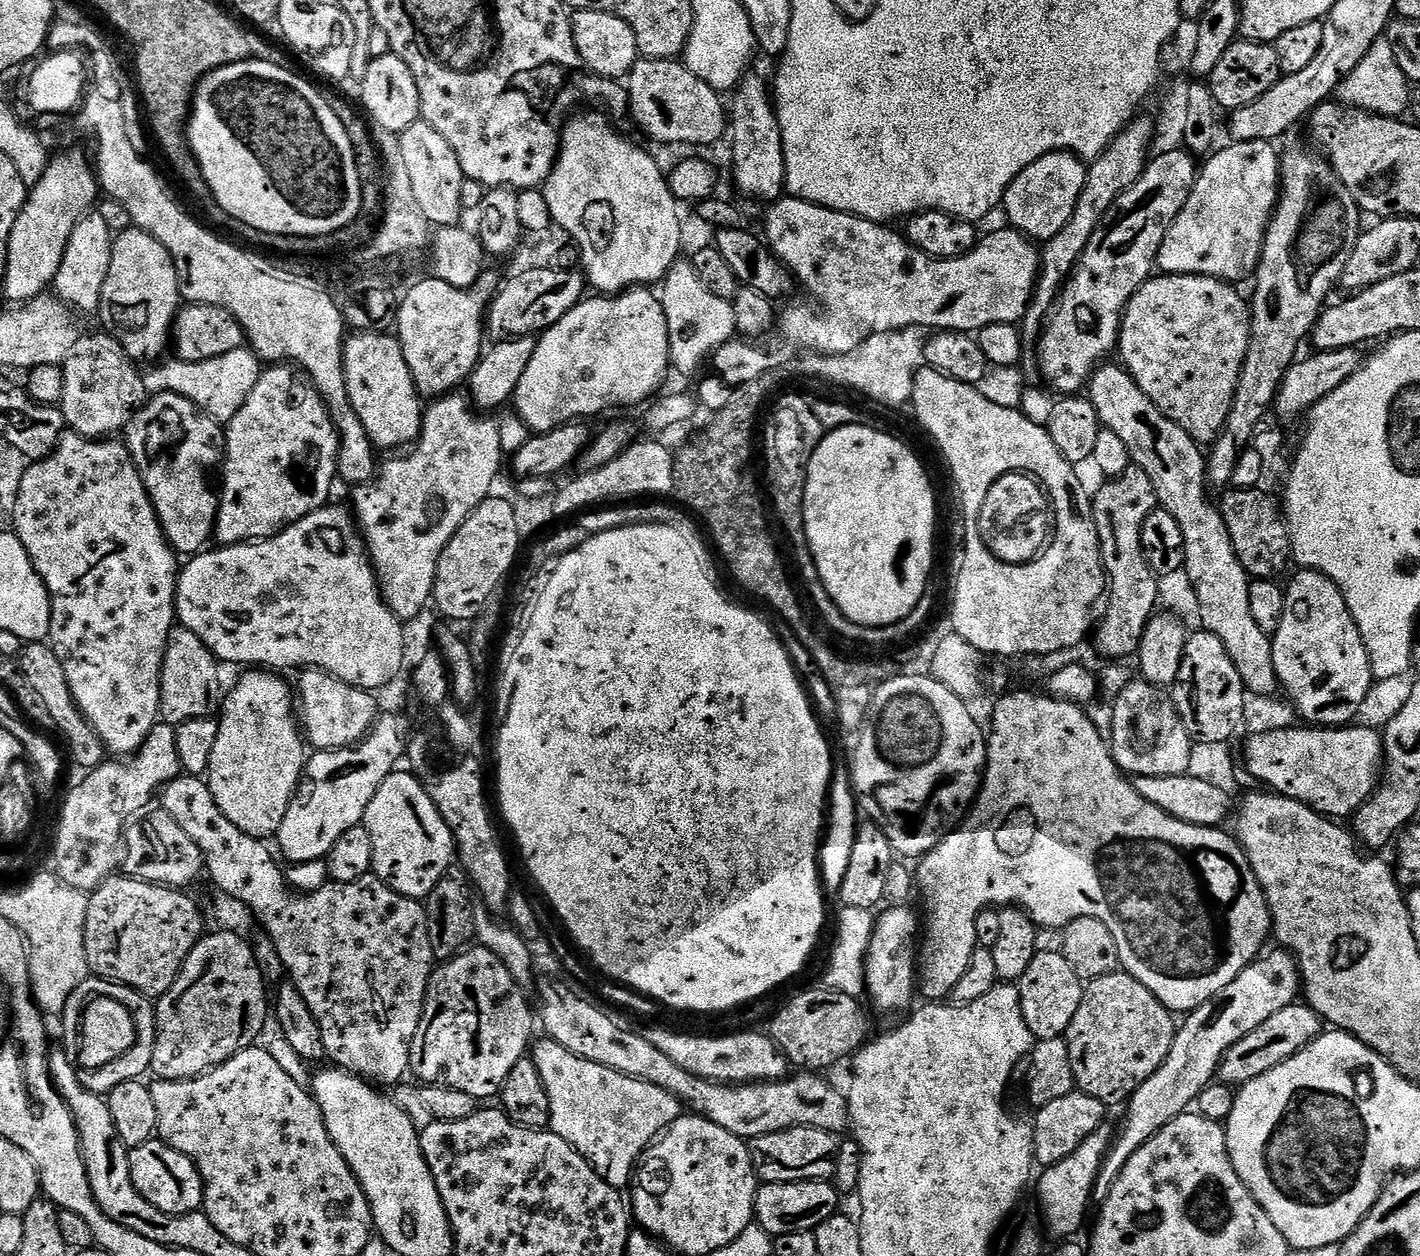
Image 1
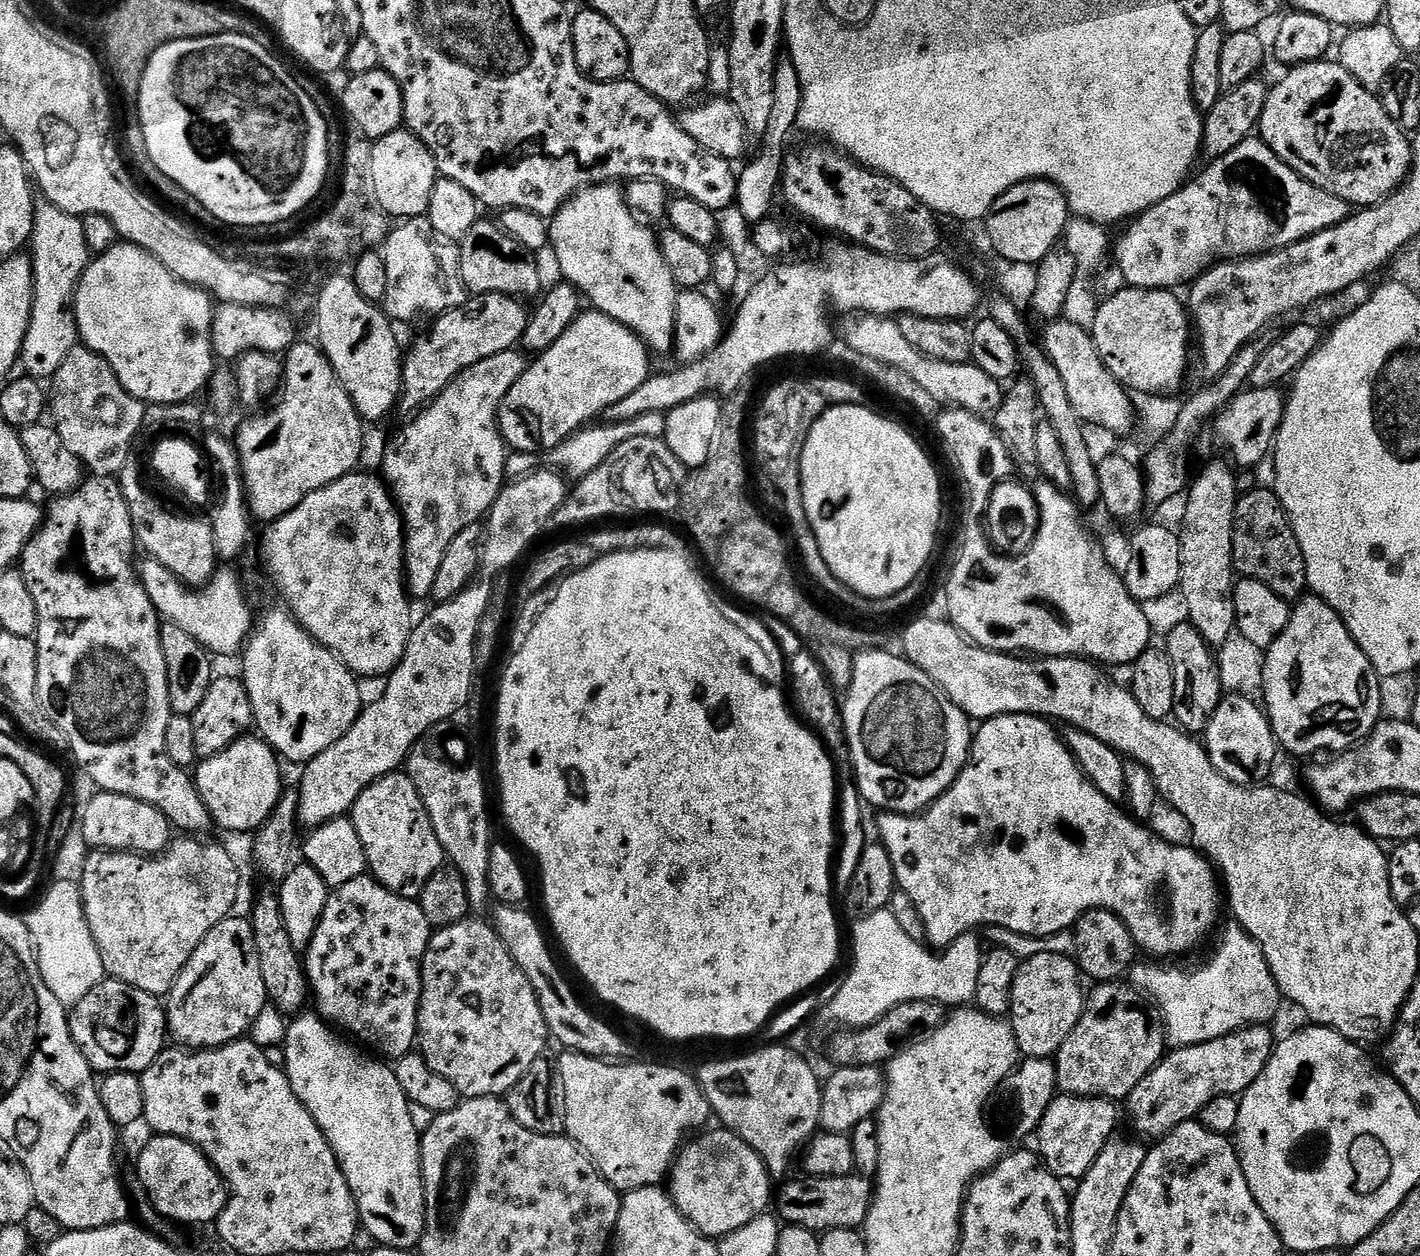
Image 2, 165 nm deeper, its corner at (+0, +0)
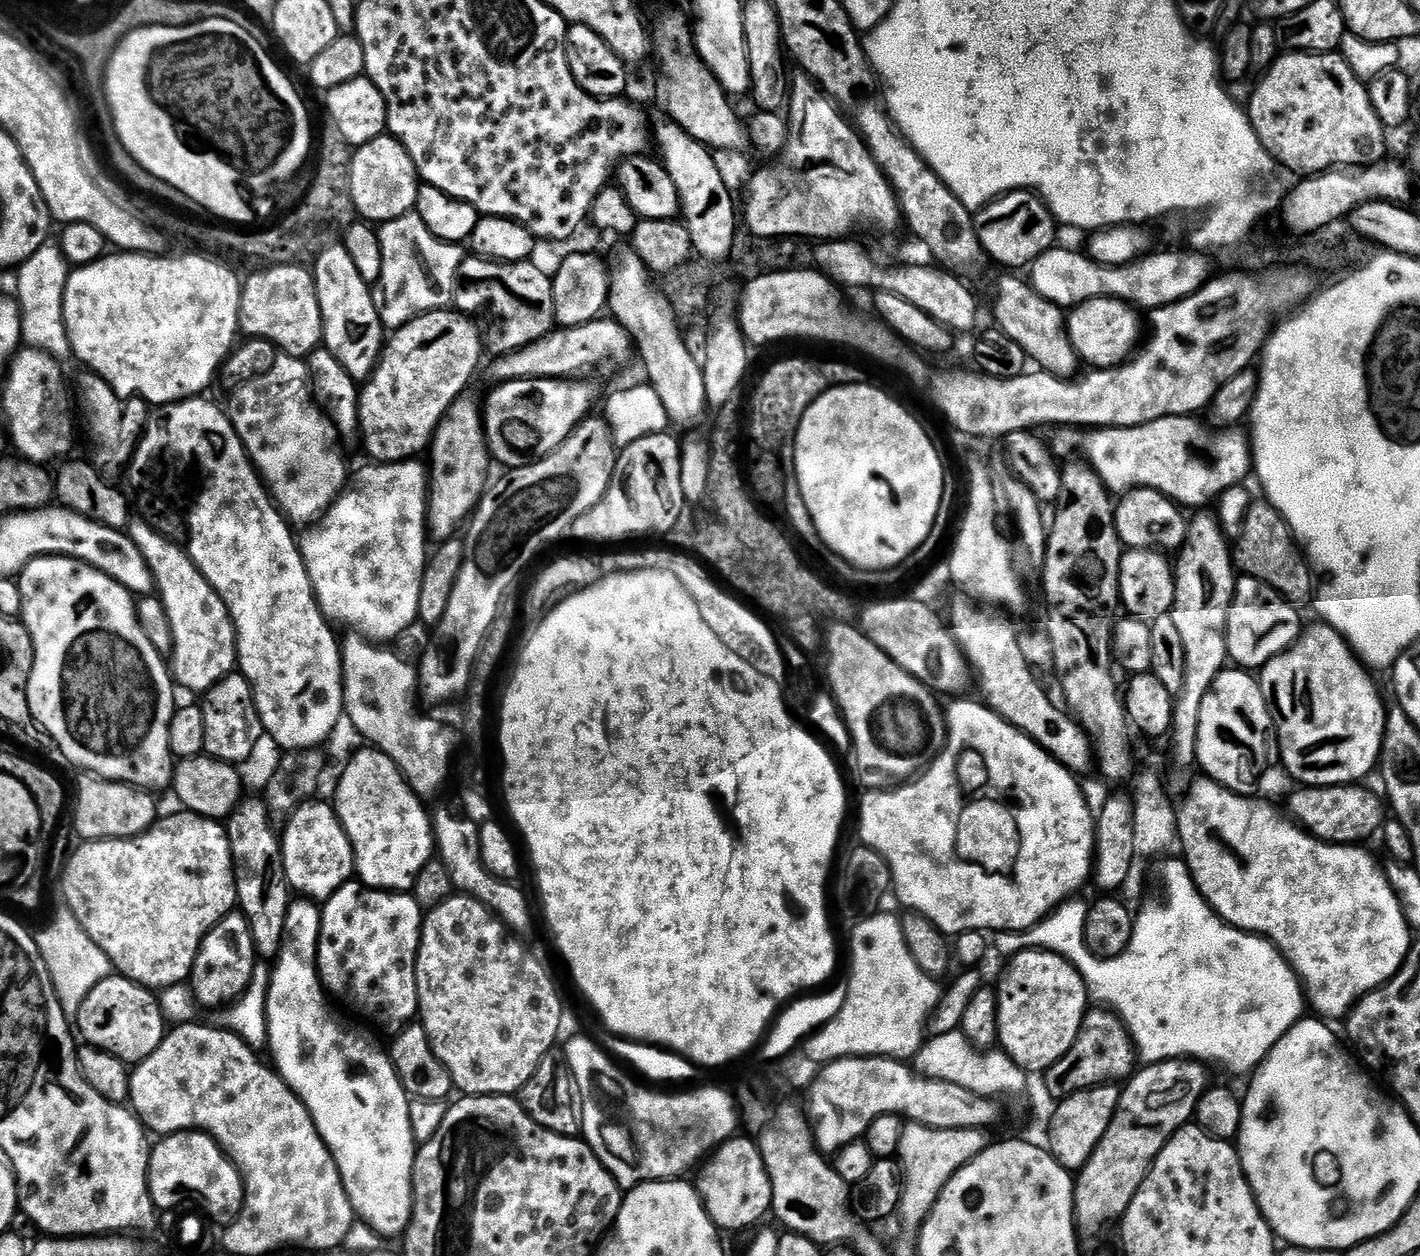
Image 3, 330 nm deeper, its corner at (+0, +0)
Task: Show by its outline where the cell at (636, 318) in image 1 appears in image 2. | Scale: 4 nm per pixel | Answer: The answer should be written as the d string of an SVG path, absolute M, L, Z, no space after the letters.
M595 310L581 311L566 334L562 334L562 338L554 342L554 346L539 353L529 363L522 378L518 378L514 386L510 386L510 394L506 394L506 398L500 403L498 431L504 437L505 445L518 452L535 453L557 448L573 432L579 432L610 406L614 406L614 402L622 402L622 398L634 394L634 390L638 390L638 386L646 382L650 375L648 356L650 357L648 345L640 339L638 333L631 332L622 322Z

